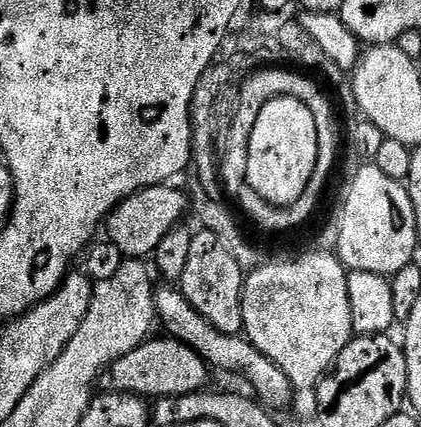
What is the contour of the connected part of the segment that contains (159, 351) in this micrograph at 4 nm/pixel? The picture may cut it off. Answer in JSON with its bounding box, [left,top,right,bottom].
[107,339,211,399]

